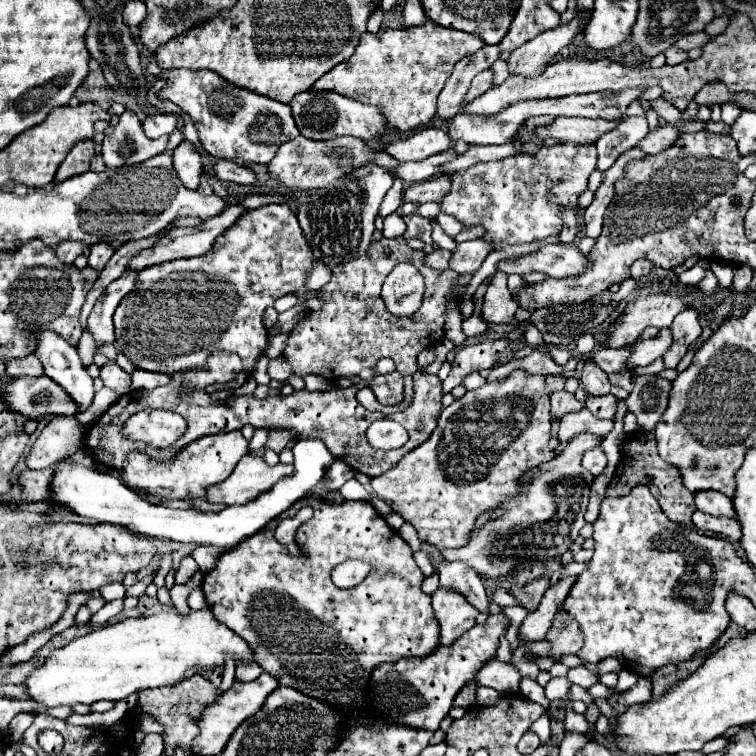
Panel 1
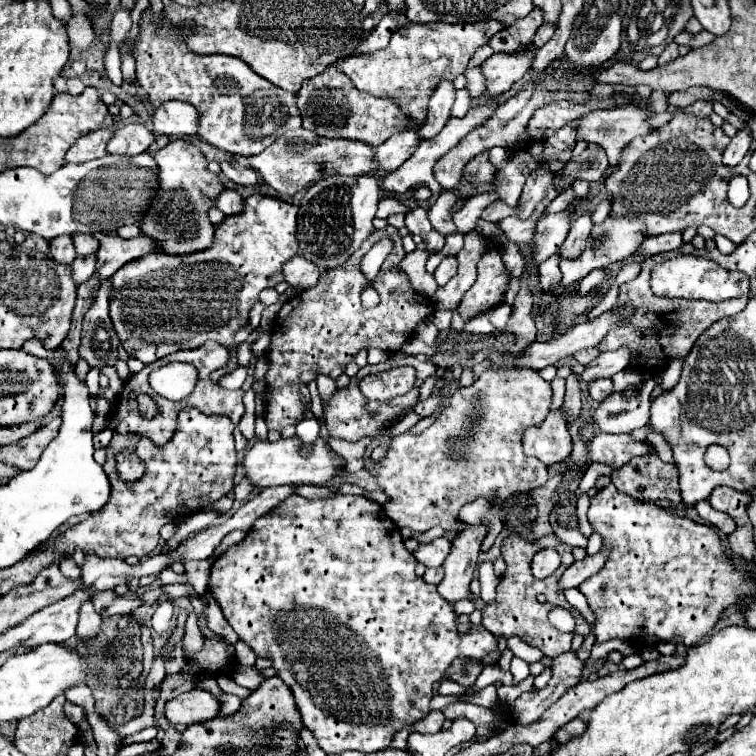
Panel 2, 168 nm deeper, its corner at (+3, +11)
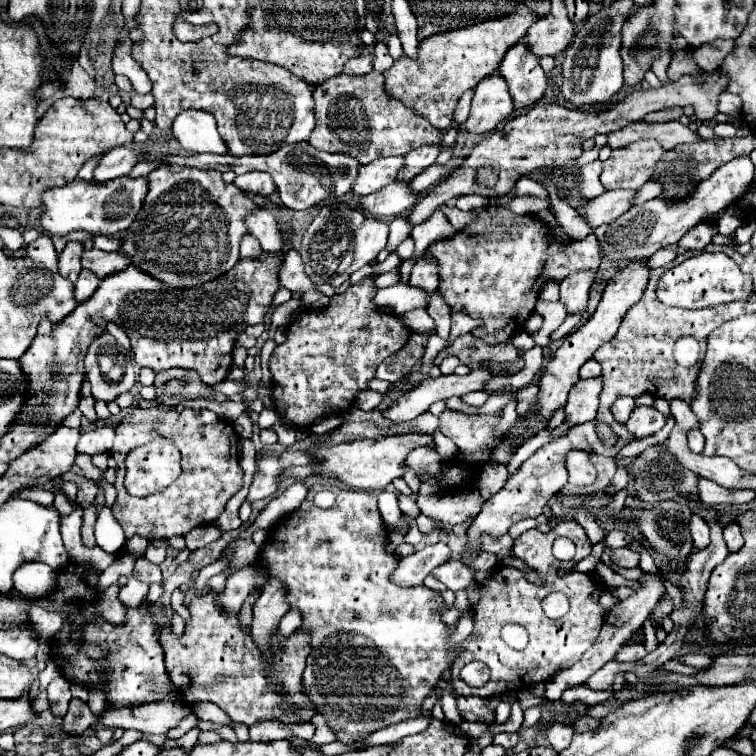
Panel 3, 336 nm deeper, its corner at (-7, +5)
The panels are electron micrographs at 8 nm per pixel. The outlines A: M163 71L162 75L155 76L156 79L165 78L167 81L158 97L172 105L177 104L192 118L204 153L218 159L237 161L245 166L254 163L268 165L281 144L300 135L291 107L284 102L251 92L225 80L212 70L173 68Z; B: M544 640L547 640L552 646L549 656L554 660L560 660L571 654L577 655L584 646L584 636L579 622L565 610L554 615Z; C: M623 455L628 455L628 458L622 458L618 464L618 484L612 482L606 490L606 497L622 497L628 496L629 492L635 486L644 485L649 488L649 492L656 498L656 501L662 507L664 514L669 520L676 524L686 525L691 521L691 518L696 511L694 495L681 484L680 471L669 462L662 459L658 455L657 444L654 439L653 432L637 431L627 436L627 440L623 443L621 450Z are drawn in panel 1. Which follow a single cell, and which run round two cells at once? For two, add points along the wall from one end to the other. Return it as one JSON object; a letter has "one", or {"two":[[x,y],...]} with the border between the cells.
{"A":"one","B":"one","C":"one"}

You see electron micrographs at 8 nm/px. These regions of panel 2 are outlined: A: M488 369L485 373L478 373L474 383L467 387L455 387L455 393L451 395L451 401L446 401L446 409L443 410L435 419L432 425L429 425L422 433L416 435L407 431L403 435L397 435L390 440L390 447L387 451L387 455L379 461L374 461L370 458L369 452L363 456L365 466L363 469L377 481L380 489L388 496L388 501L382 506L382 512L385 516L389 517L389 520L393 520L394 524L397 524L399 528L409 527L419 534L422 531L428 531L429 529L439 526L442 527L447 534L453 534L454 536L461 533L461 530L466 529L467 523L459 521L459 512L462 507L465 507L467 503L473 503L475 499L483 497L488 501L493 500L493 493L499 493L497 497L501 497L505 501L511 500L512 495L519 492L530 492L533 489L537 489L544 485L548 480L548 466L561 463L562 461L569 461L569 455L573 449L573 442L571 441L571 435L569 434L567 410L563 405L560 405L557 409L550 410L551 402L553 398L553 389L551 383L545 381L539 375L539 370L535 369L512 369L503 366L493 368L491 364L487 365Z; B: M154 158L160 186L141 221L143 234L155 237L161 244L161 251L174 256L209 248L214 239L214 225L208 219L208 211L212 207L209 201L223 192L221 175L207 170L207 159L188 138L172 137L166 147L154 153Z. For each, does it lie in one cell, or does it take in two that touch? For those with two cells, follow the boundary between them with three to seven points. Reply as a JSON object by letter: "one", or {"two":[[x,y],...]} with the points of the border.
{"A":{"two":[[550,410],[539,425],[524,432],[521,442],[527,455],[547,466]]},"B":"one"}

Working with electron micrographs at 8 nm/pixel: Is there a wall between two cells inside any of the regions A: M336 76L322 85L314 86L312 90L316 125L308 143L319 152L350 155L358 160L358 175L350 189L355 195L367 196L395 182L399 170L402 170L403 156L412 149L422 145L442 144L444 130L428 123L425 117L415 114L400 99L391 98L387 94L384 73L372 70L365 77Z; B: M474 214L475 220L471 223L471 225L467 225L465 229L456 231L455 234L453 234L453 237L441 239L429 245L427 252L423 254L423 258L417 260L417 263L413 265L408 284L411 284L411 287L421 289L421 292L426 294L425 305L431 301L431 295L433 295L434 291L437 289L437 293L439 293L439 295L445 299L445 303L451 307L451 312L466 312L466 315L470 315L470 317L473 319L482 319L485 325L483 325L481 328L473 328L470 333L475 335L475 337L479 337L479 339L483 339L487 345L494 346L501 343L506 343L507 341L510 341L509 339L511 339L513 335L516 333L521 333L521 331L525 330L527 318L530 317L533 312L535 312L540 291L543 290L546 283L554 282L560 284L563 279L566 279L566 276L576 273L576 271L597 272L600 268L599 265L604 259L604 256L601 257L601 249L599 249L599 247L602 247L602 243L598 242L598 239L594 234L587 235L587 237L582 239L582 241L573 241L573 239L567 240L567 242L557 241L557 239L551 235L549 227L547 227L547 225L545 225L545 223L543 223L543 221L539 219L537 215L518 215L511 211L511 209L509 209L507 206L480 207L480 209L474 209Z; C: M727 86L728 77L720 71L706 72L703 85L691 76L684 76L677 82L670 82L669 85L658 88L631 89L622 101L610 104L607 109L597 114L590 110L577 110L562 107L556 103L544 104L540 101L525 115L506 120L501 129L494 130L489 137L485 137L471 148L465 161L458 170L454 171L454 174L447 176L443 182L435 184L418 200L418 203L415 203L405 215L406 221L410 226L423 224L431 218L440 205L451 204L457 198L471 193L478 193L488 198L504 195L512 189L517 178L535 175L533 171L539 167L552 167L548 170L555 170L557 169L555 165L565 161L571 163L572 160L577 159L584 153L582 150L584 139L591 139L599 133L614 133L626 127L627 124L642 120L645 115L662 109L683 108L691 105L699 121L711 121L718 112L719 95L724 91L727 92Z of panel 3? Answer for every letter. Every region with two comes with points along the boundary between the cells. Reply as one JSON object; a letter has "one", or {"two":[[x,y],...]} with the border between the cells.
{"A":{"two":[[402,156],[380,156],[365,164],[358,164]]},"B":{"two":[[427,251],[437,266],[437,288]]},"C":"one"}

